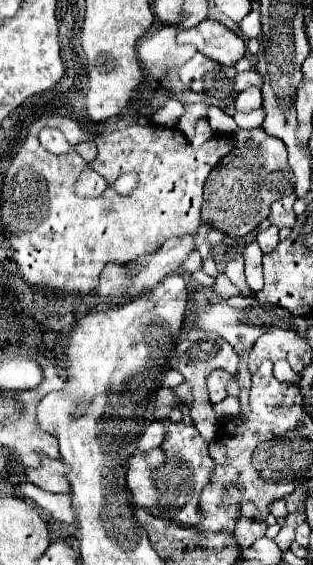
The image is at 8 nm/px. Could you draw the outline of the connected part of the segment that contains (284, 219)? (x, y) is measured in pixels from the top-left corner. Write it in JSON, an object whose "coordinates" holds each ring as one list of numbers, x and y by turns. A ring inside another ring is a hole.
{"coordinates":[[290,194,290,196,286,196,286,198,278,200,278,202,274,202,272,204,272,212,268,216,270,224,274,224,278,228,284,228,284,226,292,228,294,222,296,222,296,214,292,210,292,204,294,202,296,202,296,196,294,194]]}

